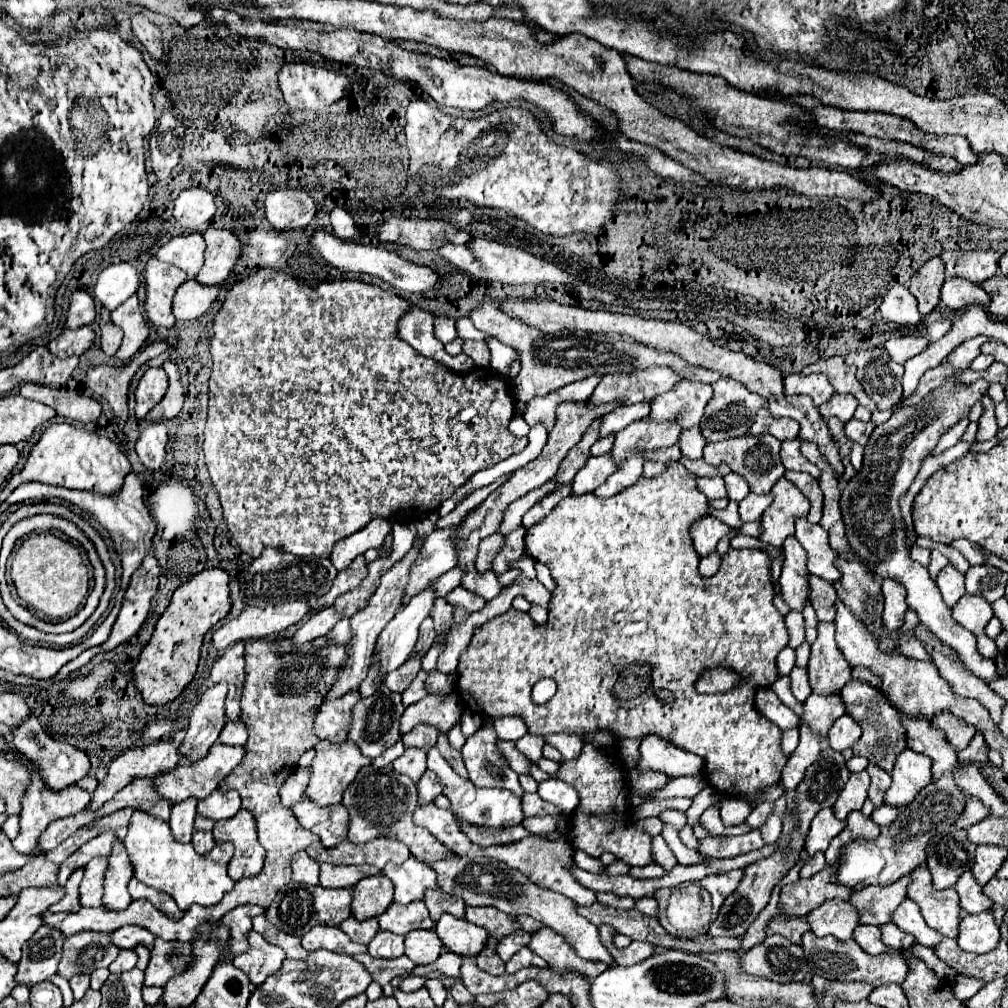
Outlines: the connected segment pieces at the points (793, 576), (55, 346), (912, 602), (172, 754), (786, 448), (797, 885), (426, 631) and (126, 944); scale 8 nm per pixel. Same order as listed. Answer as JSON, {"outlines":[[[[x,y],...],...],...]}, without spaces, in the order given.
{"outlines":[[[[786,538],[784,546],[784,568],[780,576],[780,588],[782,588],[782,600],[790,606],[794,612],[802,612],[808,602],[808,568],[804,548],[796,538]]],[[[82,326],[82,328],[76,328],[76,330],[66,328],[56,340],[52,340],[48,344],[48,348],[58,358],[68,358],[68,356],[74,356],[74,354],[80,356],[92,346],[94,336],[96,334],[90,326]]],[[[976,336],[976,338],[962,342],[946,358],[946,362],[954,368],[954,374],[950,374],[938,390],[930,392],[926,396],[926,400],[922,400],[916,406],[900,408],[898,412],[892,414],[892,418],[888,422],[874,428],[874,432],[864,448],[864,466],[858,472],[858,476],[854,476],[846,484],[846,488],[842,490],[842,498],[840,498],[840,508],[842,508],[842,516],[844,516],[844,524],[846,524],[846,536],[848,536],[850,546],[856,550],[856,554],[860,558],[864,558],[866,562],[874,564],[876,576],[894,578],[894,580],[902,582],[908,592],[906,602],[912,610],[916,610],[920,622],[934,636],[938,636],[944,644],[954,648],[958,658],[962,660],[962,664],[974,676],[978,676],[982,680],[990,680],[990,678],[998,676],[994,660],[980,656],[980,652],[976,650],[976,640],[970,638],[974,634],[970,634],[966,628],[962,628],[952,618],[952,610],[942,602],[940,590],[930,580],[928,570],[910,558],[910,552],[904,544],[904,524],[900,518],[898,498],[908,490],[922,460],[926,456],[930,456],[930,452],[938,444],[940,436],[946,430],[950,430],[954,424],[958,424],[962,418],[966,418],[972,404],[976,404],[986,394],[986,388],[988,388],[986,380],[978,380],[974,384],[962,384],[956,380],[956,376],[960,372],[970,368],[972,360],[980,354],[980,346],[986,340],[988,340],[986,336]]],[[[166,740],[166,742],[156,742],[150,746],[142,748],[132,748],[126,750],[122,756],[118,756],[108,770],[108,776],[104,782],[94,790],[90,810],[100,808],[104,802],[108,802],[118,790],[128,786],[136,778],[146,778],[146,776],[156,776],[164,774],[172,768],[178,766],[180,762],[180,752],[178,752],[178,742]]],[[[784,440],[782,442],[782,450],[780,450],[780,458],[782,464],[786,466],[786,470],[798,470],[798,472],[808,472],[812,474],[816,480],[820,478],[820,470],[816,468],[816,464],[808,462],[802,454],[800,454],[800,440]]],[[[828,866],[808,880],[798,880],[794,884],[782,886],[778,916],[784,916],[784,918],[806,916],[810,910],[818,908],[824,900],[832,900],[832,898],[846,900],[854,890],[834,884],[832,882],[834,874],[836,874],[836,866]]],[[[426,618],[424,620],[424,624],[420,624],[420,636],[418,636],[418,642],[416,642],[416,648],[414,648],[414,656],[416,654],[426,654],[428,650],[430,650],[430,646],[432,646],[432,642],[434,642],[434,626],[432,626],[432,620],[430,618]]],[[[124,926],[124,928],[118,928],[116,932],[110,934],[110,940],[112,940],[114,946],[126,948],[126,950],[136,948],[138,944],[146,946],[148,950],[152,950],[152,944],[154,944],[154,936],[152,936],[148,930],[138,928],[138,926]]]]}

